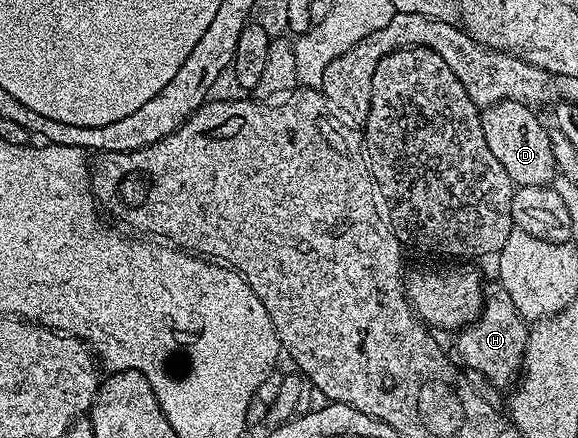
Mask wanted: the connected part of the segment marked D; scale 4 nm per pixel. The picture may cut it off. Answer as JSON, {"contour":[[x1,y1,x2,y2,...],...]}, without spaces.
{"contour":[[503,101,497,105,487,106,481,112,480,118,482,119,482,135,486,135,486,143,490,147,491,153,494,155,494,159,498,159,498,163,502,163,502,167,506,170,506,175,510,175,513,186,519,187,525,185,526,187,538,187,539,185,552,185,554,179,552,176,557,176,558,170,556,168,556,160,554,159,554,151,552,150,552,144,550,143,550,132,547,128,544,129,542,122,536,118,537,110,531,105,523,105,522,103,514,103,513,101]]}

